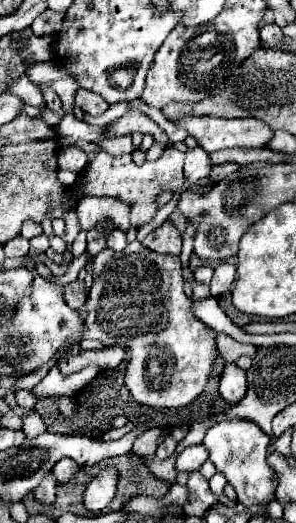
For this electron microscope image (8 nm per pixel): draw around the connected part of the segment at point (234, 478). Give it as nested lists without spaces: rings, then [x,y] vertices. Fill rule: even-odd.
[[[222,420],[214,424],[202,440],[202,444],[210,450],[210,460],[214,462],[216,470],[228,478],[228,482],[236,490],[238,502],[244,506],[266,504],[274,500],[276,472],[266,462],[268,442],[270,442],[270,436],[264,434],[258,426],[254,426],[254,422],[246,422],[246,420],[232,420],[232,422]]]

